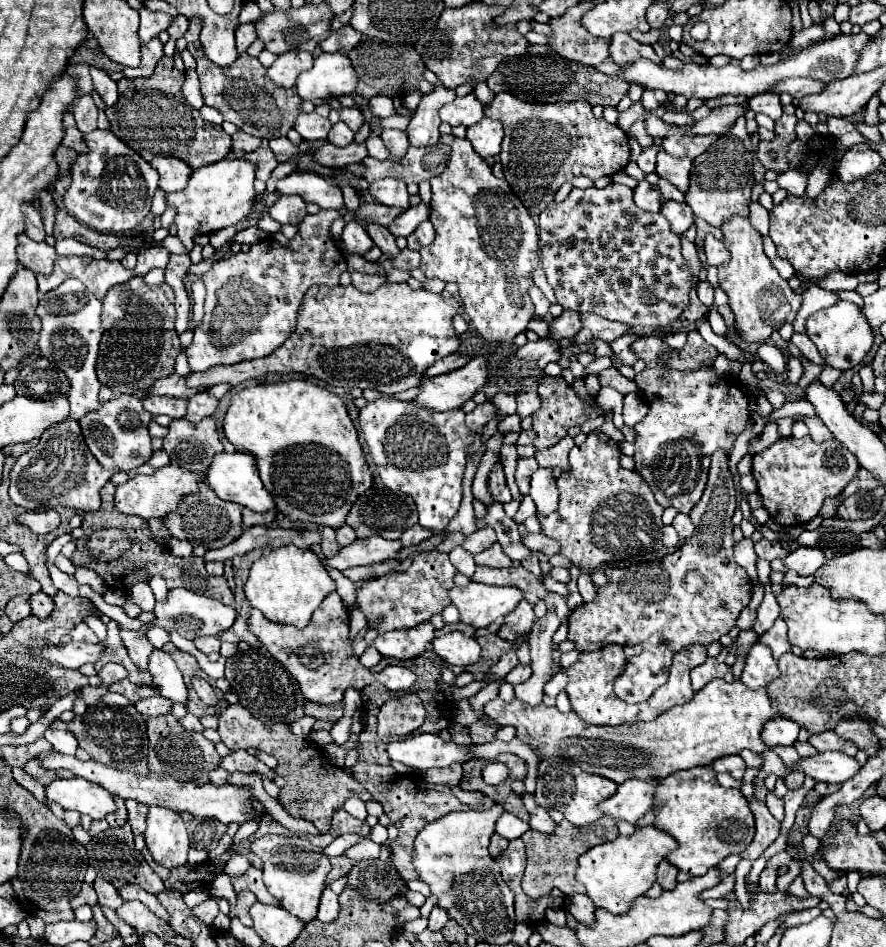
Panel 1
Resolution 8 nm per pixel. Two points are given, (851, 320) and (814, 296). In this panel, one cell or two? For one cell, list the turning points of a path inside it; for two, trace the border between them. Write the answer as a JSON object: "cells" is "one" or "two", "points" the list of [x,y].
{"cells":"two","points":[[806,334],[806,320],[812,314],[830,307],[839,300]]}

